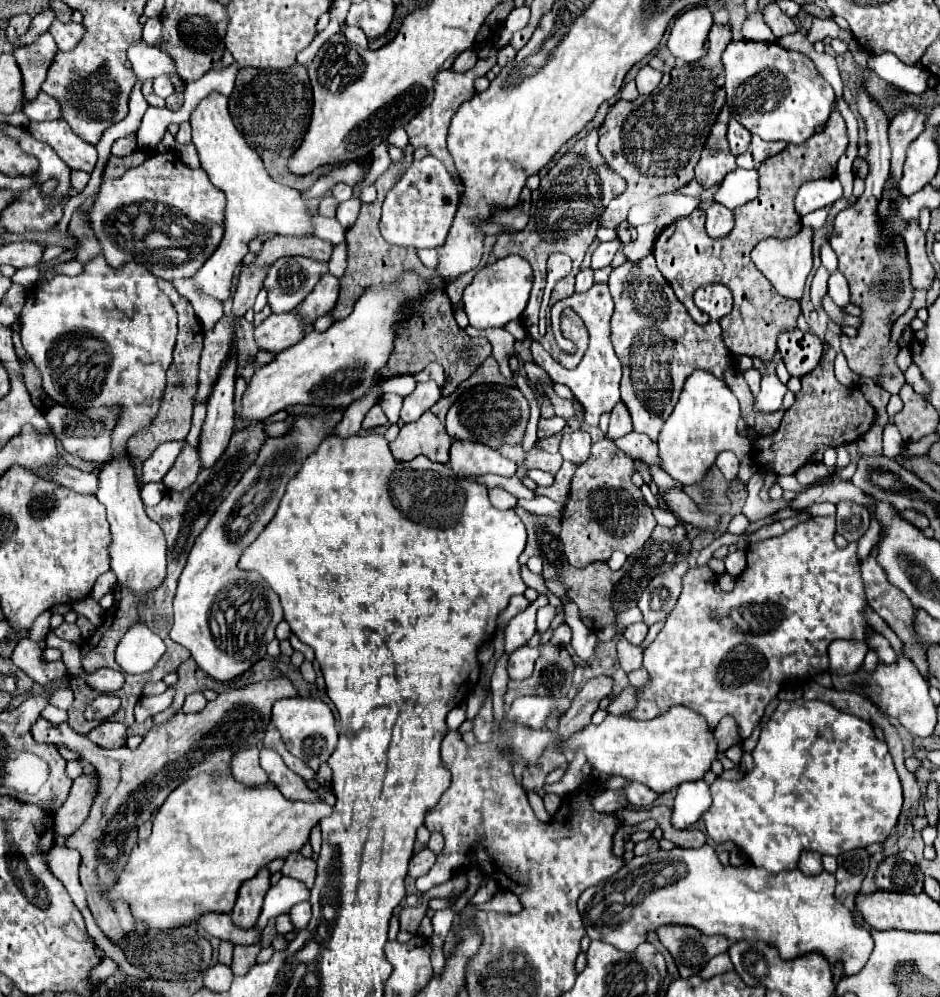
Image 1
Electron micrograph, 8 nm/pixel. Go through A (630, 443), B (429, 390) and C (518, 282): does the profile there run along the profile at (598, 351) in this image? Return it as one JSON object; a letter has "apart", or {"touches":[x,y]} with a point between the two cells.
{"A":"apart","B":"apart","C":"apart"}

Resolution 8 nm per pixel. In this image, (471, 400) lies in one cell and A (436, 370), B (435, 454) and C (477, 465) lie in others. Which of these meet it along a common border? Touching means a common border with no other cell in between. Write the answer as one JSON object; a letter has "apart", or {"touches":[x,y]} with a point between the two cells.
{"A":"apart","B":{"touches":[448,432]},"C":{"touches":[477,441]}}

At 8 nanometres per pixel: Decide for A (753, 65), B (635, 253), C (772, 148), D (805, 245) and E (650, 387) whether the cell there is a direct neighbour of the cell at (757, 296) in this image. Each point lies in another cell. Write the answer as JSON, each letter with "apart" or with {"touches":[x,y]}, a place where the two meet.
{"A":{"touches":[815,131]},"B":{"touches":[653,244]},"C":{"touches":[773,155]},"D":{"touches":[763,273]},"E":{"touches":[676,294]}}

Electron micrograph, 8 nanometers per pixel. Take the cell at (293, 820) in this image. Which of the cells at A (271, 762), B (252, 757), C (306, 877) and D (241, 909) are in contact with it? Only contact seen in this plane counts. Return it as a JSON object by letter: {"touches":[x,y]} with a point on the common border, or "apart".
{"A":{"touches":[291,799]},"B":{"touches":[246,784]},"C":{"touches":[291,851]},"D":{"touches":[245,881]}}

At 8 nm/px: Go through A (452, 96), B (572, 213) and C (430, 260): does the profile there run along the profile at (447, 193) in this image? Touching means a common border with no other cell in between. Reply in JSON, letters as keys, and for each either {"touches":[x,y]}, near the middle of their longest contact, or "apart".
{"A":{"touches":[445,168]},"B":"apart","C":{"touches":[427,248]}}

